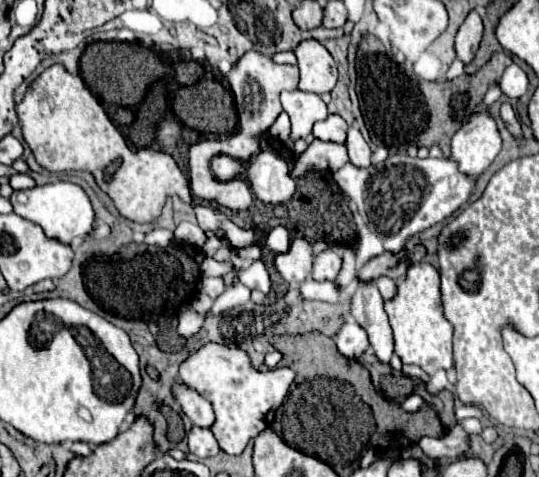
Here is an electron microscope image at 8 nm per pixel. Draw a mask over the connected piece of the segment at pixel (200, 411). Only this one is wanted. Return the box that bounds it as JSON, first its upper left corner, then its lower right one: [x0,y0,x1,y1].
[173,381,215,427]

